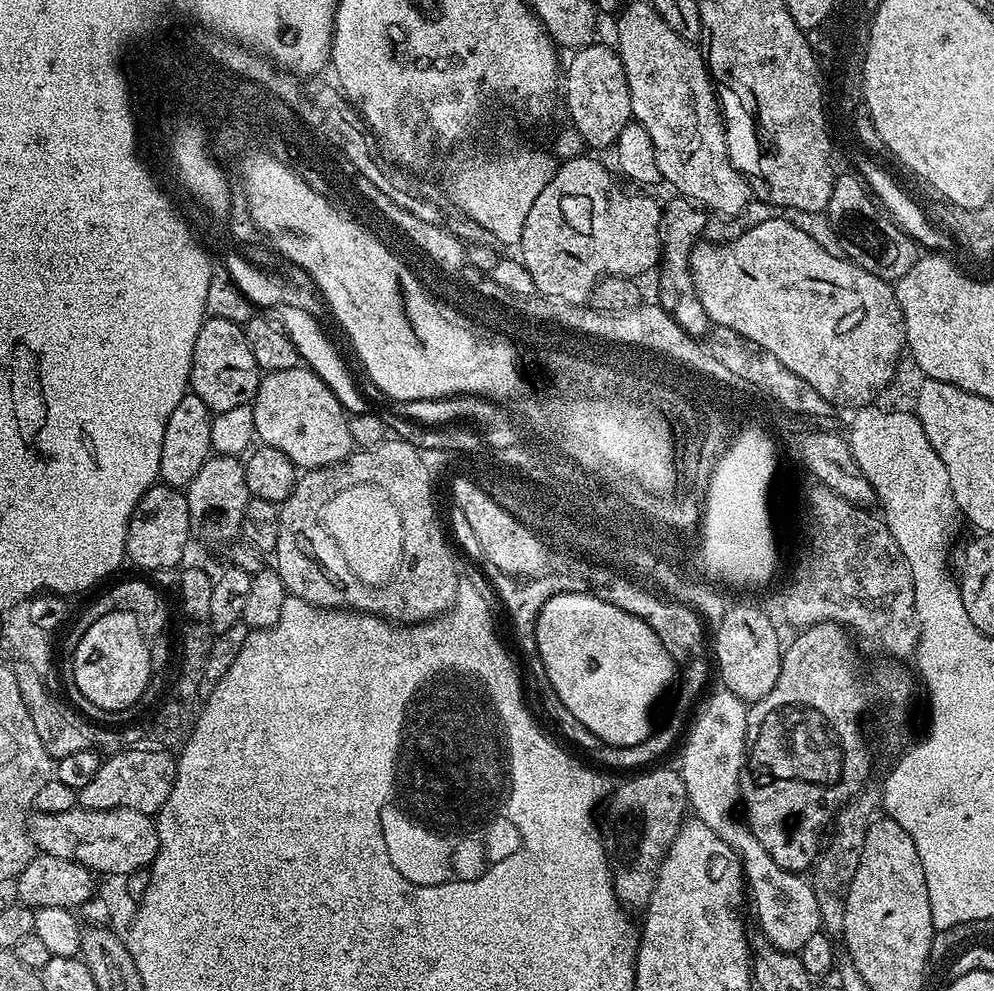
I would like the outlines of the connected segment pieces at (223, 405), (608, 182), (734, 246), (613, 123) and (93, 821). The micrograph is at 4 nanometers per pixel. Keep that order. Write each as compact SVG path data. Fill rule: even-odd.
M217 316L205 319L204 325L198 330L198 338L194 338L190 388L195 396L202 398L202 402L206 402L206 406L216 414L243 404L251 405L256 398L261 375L260 367L254 362L250 342L246 342L243 327L234 322L226 322L226 318L218 318Z
M592 154L567 157L557 167L550 182L542 186L542 194L534 198L530 214L526 214L526 226L522 226L518 245L519 259L526 266L536 292L576 304L589 303L594 286L606 276L640 278L643 272L650 271L652 267L655 269L661 263L661 202L652 196L643 196L640 190L627 192L623 188L625 185L608 173L606 165L599 164L588 155Z
M784 220L764 222L724 243L697 242L693 245L689 256L689 272L691 287L715 327L734 330L742 334L742 338L750 338L750 342L760 346L763 352L774 354L774 358L778 358L778 362L782 362L786 370L798 374L802 382L818 390L822 398L826 398L826 402L830 402L837 409L842 410L847 404L864 404L864 400L868 400L868 396L872 396L872 392L876 392L876 388L880 388L880 384L888 380L888 372L892 372L892 360L896 360L896 348L900 348L900 334L904 331L904 315L896 297L895 287L889 281L862 270L862 266L853 264L843 255L827 252L825 248L818 246L818 242L814 242L814 238L810 238L810 234L802 234L802 230L798 230L798 226L794 226L792 222Z
M601 42L585 44L571 53L572 61L563 69L564 100L568 103L571 127L575 128L585 145L592 148L611 149L618 134L632 120L630 86L626 82L620 53L615 47L608 48ZM565 80L568 81L565 82Z
M79 806L62 814L36 812L30 820L32 840L45 856L73 860L91 868L93 873L109 872L127 878L139 868L148 868L160 852L160 839L153 817L129 808L90 810Z

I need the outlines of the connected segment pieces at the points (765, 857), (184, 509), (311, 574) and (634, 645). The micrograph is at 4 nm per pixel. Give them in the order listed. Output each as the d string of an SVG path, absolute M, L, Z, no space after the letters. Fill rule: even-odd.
M719 691L710 698L708 696L691 717L683 737L684 753L680 756L678 771L686 786L691 811L740 857L746 888L750 893L750 904L752 900L760 932L764 935L761 937L778 950L799 954L814 933L821 931L818 898L814 898L811 883L801 873L788 872L778 866L778 862L770 858L766 846L754 838L747 823L737 813L737 817L732 813L735 808L737 811L741 803L740 777L746 763L746 749L750 744L750 708L734 693Z
M157 482L142 494L134 514L130 518L128 537L126 538L126 556L140 568L148 572L160 572L163 568L172 568L184 556L184 547L188 544L188 535L192 536L190 506L185 493L178 488L169 488L163 482Z
M399 438L385 439L375 450L356 450L346 459L331 464L325 468L314 468L305 471L297 479L296 489L279 505L280 525L278 526L278 542L274 553L274 567L282 578L284 587L289 593L319 608L339 608L341 610L355 610L370 612L374 616L383 616L401 626L415 626L423 624L425 620L433 620L442 616L456 600L456 591L460 589L462 577L456 569L456 556L452 553L453 545L449 537L444 537L446 528L440 525L440 516L436 513L436 492L432 489L434 474L426 468L421 449Z
M588 590L564 592L552 596L542 606L536 636L537 657L554 686L554 694L558 694L562 706L566 706L586 730L596 735L601 745L634 746L653 733L652 707L668 687L673 687L678 668L646 621L620 609L603 595Z

